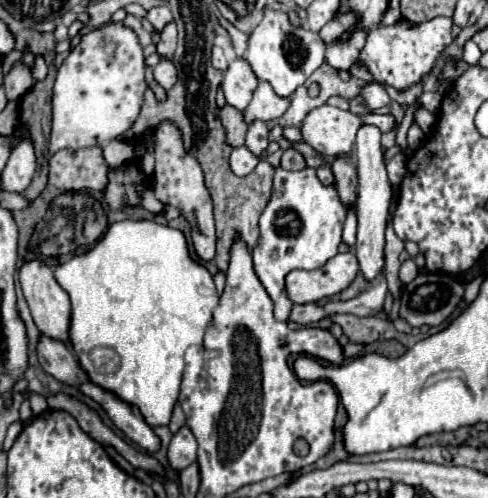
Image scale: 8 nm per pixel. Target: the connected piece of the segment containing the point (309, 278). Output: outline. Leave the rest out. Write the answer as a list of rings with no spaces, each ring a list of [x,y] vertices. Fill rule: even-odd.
[[[353,252],[337,254],[317,270],[291,270],[285,276],[287,298],[295,304],[319,302],[343,292],[357,276],[359,264]]]

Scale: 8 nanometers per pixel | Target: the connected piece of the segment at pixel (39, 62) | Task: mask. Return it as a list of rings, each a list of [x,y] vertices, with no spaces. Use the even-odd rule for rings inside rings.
[[[35,56],[35,64],[33,64],[33,68],[31,68],[31,76],[33,76],[33,80],[39,82],[39,80],[46,78],[47,73],[48,67],[47,64],[45,64],[45,58],[43,58],[43,56]]]

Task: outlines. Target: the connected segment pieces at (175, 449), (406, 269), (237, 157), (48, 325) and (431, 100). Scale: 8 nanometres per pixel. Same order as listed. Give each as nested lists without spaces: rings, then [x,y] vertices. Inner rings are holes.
[[[183,426],[173,436],[167,454],[169,454],[169,464],[175,470],[183,470],[197,460],[197,442],[195,442],[193,432],[187,426]]]
[[[409,258],[407,262],[403,262],[401,264],[401,270],[399,270],[399,278],[401,278],[401,282],[403,284],[409,284],[411,280],[415,280],[415,276],[417,276],[417,266],[415,266],[415,262],[413,262],[413,258]]]
[[[239,146],[239,148],[233,148],[231,152],[231,170],[237,174],[237,176],[247,176],[253,172],[253,168],[259,164],[259,158],[249,152],[245,146]]]
[[[29,260],[19,268],[19,282],[21,282],[21,290],[23,296],[29,304],[29,310],[33,314],[33,320],[37,324],[37,328],[57,340],[63,340],[69,344],[69,318],[71,318],[71,302],[67,292],[63,292],[63,288],[59,288],[57,280],[53,278],[53,272],[47,264],[43,264],[41,260]]]
[[[431,90],[431,92],[421,92],[421,96],[417,98],[419,104],[423,104],[429,112],[437,114],[439,110],[439,104],[441,104],[441,94],[437,90]]]

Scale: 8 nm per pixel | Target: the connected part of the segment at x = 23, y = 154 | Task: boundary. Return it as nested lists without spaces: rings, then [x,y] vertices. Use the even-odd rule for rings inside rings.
[[[25,126],[21,142],[19,142],[19,146],[13,148],[13,152],[9,156],[9,162],[3,170],[3,176],[1,176],[3,190],[23,192],[31,184],[31,178],[33,178],[35,170],[37,170],[35,148],[33,148],[33,140],[31,140],[31,136],[27,132],[27,126]]]

